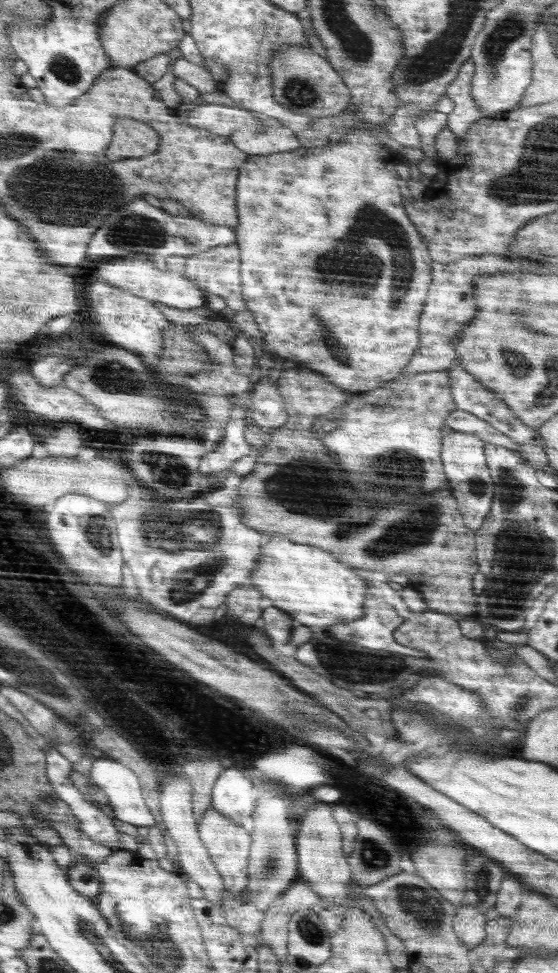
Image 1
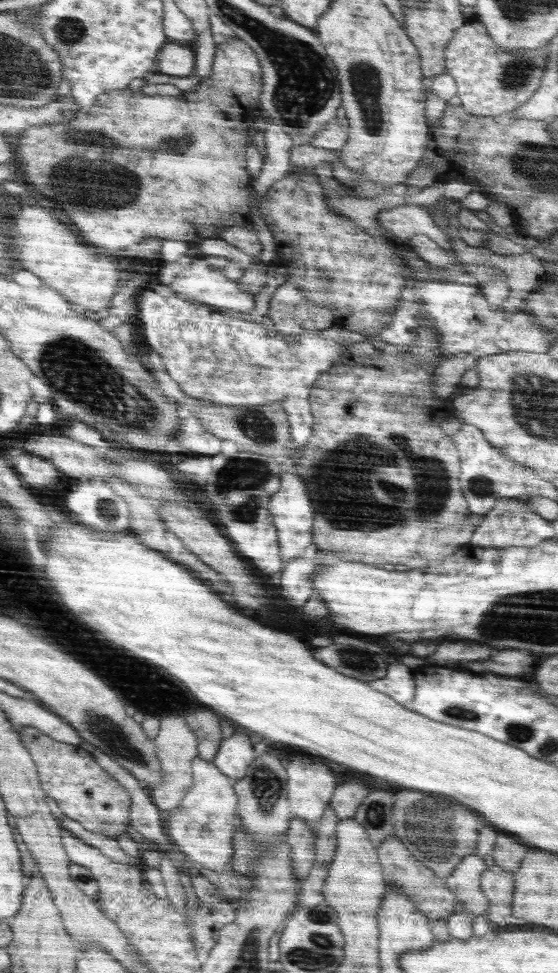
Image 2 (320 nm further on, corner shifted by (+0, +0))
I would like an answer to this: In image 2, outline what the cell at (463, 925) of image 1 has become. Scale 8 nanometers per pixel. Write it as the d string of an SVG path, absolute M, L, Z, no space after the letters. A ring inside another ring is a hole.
M476 854L465 856L445 878L447 887L464 903L464 912L474 918L487 911L488 899L482 892L480 877L487 869L484 859Z

